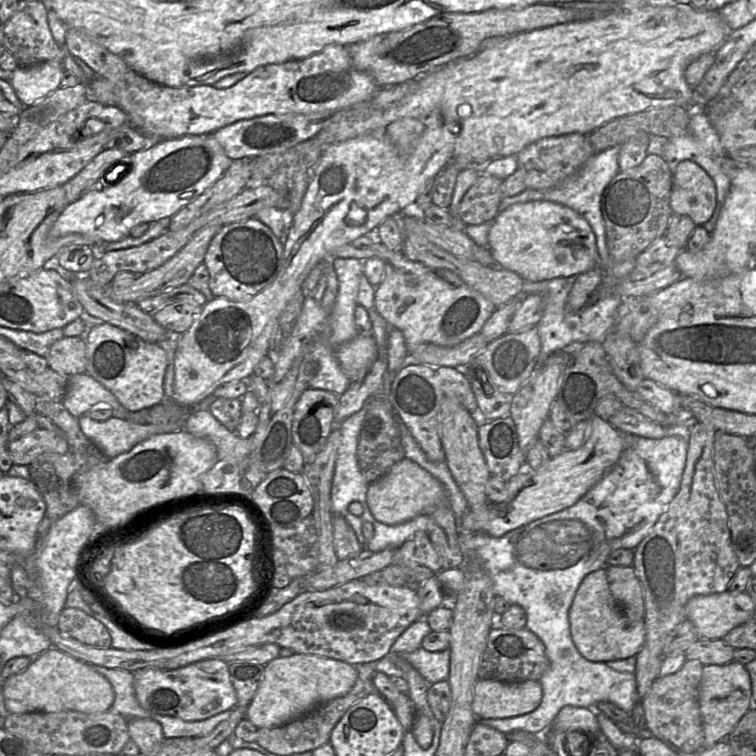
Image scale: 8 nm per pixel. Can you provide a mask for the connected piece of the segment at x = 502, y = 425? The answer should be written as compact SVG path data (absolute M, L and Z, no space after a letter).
M510 415L478 426L477 433L491 475L508 481L526 467L526 454L519 447L516 426Z

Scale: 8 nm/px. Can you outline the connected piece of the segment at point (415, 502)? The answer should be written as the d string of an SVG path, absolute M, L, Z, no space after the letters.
M404 458L369 484L366 501L377 521L386 525L397 525L419 515L429 515L435 508L447 505L448 496L443 484L435 476L416 462Z

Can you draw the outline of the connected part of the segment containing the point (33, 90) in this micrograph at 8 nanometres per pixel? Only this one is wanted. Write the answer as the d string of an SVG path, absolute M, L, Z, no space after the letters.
M55 62L18 66L10 82L17 97L27 107L59 88L63 72L62 65Z

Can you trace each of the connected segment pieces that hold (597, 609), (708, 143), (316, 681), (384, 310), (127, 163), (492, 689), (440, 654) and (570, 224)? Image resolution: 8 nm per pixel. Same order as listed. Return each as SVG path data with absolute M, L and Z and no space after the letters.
M602 567L581 582L569 610L572 640L581 655L592 662L608 662L634 657L645 640L645 624L631 621L617 607L610 592L606 570Z
M689 106L686 109L689 115L689 131L687 134L681 137L665 138L657 135L650 135L649 145L647 148L647 154L655 154L660 156L666 161L671 170L673 176L677 165L683 160L690 160L698 164L709 177L713 180L716 188L716 206L711 218L703 224L703 227L707 232L711 233L715 228L716 221L720 214L722 205L725 201L726 195L729 191L731 179L723 173L721 168L717 164L717 158L719 156L726 155L723 146L721 145L719 135L709 121L709 118L705 114L703 108L697 108Z
M296 653L286 658L277 657L264 665L260 685L247 707L245 718L258 729L282 726L346 695L356 680L356 667L343 661Z
M364 235L339 247L335 257L365 261L378 257L385 263L385 274L375 288L374 308L388 325L399 329L407 349L422 343L443 347L455 346L475 334L496 309L494 304L469 286L452 286L437 276L436 271L420 262L411 261L401 251L392 251L374 236Z
M211 135L182 136L173 139L160 140L146 148L128 154L119 161L122 167L114 167L108 171L118 173L119 180L108 183L100 178L97 183L82 197L67 205L49 230L52 238L67 234L79 233L97 238L97 242L115 242L129 236L130 231L142 222L155 222L171 218L183 206L187 205L207 188L215 183L229 168L231 160L224 152L219 142Z
M478 679L473 689L472 710L478 719L501 719L527 714L542 700L539 680L502 682Z
M420 647L413 652L393 654L397 658L403 658L408 661L429 685L448 680L450 667L449 648L442 651L430 652Z
M546 200L515 203L499 212L488 233L489 250L503 268L517 273L523 280L543 281L579 275L599 266L596 238L587 220L575 210Z

